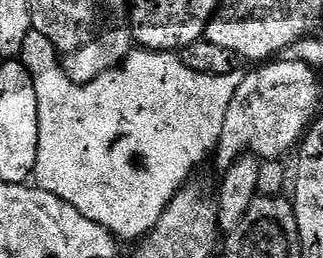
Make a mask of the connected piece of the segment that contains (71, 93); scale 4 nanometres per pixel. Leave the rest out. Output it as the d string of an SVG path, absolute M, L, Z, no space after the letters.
M30 31L26 35L19 57L25 69L28 70L30 77L32 77L35 95L37 96L38 147L35 170L36 184L44 189L46 193L53 193L59 199L63 199L71 207L79 210L84 217L95 222L96 225L102 225L103 228L121 239L124 239L124 237L140 239L150 229L154 229L157 226L158 219L163 215L163 211L169 206L169 200L188 182L185 180L192 175L193 168L208 153L210 156L211 150L216 146L218 139L221 138L221 128L223 127L223 119L227 115L227 107L231 107L231 99L235 99L235 91L241 86L242 78L240 72L221 73L218 77L212 77L209 73L200 73L199 70L192 69L189 65L184 65L177 58L180 56L176 52L150 51L137 47L117 68L108 69L107 72L100 73L91 81L78 83L65 74L57 53L53 50L52 43L43 34L36 31Z

